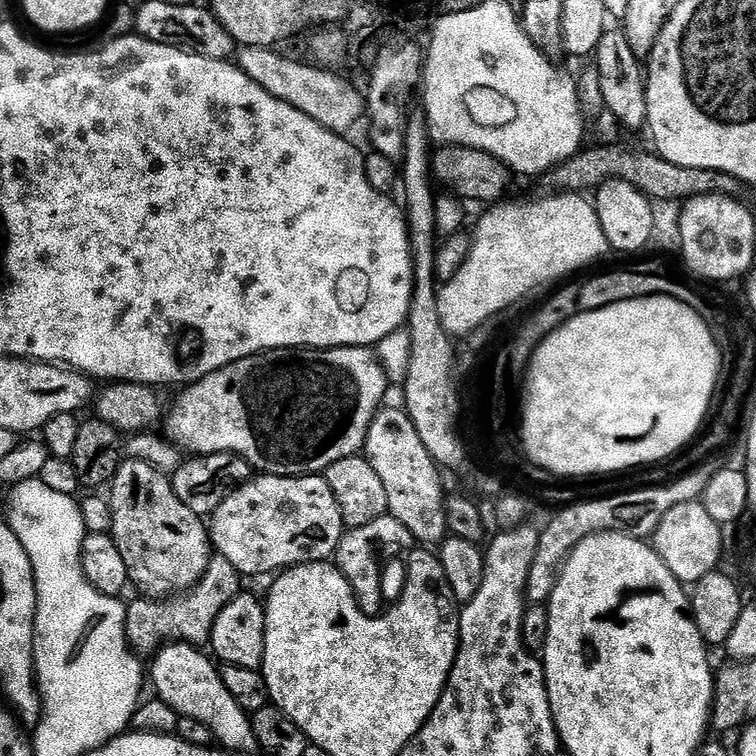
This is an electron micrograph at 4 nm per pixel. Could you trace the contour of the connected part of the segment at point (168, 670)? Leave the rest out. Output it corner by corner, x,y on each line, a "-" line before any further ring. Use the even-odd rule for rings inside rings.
165,643
150,660
150,684
156,687
155,695
166,706
173,708
177,717
185,716
202,722
202,726
210,730
213,741
221,744
226,751
253,751
256,748
256,735
249,713
244,712
242,706
234,702
230,690
226,690
220,677
220,668
200,651
199,647
190,644

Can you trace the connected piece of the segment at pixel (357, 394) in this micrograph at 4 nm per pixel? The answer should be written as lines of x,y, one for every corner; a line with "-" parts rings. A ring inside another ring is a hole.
281,348
278,352
261,352
259,356
251,356
234,362
230,366
196,381
195,384
187,385
181,391
184,393
177,398
176,405
172,409
169,407
163,417
162,427
164,426
165,432
163,435
166,437
167,443
180,450
189,448
192,451
189,453
196,456
217,456
228,452
231,456
242,458
257,473
266,476
319,476
327,468
334,466
334,462
357,455
363,449
372,419
385,403
384,395
387,394
388,388
390,388
390,381
383,365
368,348
329,348
327,350

